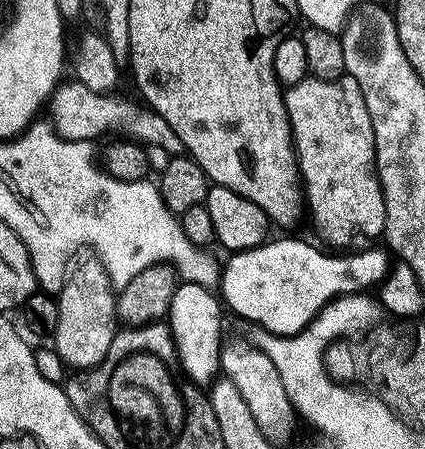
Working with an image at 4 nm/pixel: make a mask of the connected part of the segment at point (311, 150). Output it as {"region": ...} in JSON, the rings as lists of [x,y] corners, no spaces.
{"region":[[[343,76],[339,81],[317,81],[306,79],[288,88],[285,93],[287,99],[287,114],[291,120],[291,137],[295,141],[295,154],[299,160],[299,174],[303,177],[305,201],[309,206],[309,221],[315,224],[319,237],[327,245],[332,245],[332,250],[343,251],[346,245],[359,241],[362,237],[379,237],[385,234],[385,195],[379,182],[379,172],[375,170],[375,132],[373,131],[373,119],[369,119],[369,107],[365,103],[365,95],[357,83],[357,79]]]}

